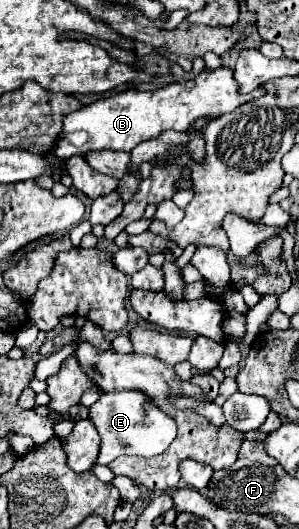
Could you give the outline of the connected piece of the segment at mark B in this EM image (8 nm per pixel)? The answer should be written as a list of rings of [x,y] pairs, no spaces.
[[[222,66],[214,72],[200,72],[194,80],[168,84],[164,88],[158,88],[154,92],[140,92],[136,88],[124,90],[120,94],[114,94],[110,98],[98,100],[90,106],[84,106],[78,112],[72,112],[66,116],[62,132],[58,134],[52,154],[58,158],[68,156],[80,156],[92,150],[124,150],[130,152],[134,146],[138,146],[144,140],[160,136],[164,130],[176,130],[184,132],[194,120],[202,116],[222,116],[226,112],[232,112],[240,104],[258,98],[264,88],[256,88],[254,92],[242,96],[238,92],[238,84],[232,76],[232,70]]]

